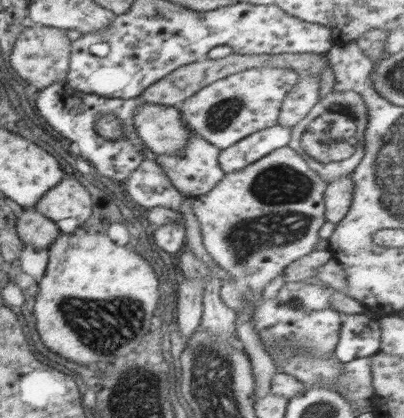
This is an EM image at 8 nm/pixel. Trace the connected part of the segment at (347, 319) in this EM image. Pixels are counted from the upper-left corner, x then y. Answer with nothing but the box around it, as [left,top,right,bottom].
[333,313,381,363]

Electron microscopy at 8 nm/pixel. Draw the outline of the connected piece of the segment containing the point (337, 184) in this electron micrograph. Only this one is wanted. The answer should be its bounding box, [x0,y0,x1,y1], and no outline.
[324,174,354,223]

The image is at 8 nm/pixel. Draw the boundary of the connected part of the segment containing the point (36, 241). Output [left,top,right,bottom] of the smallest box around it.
[15,207,60,250]

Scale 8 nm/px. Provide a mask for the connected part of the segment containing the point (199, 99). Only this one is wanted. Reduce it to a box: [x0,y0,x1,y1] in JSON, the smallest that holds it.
[179,68,300,150]

